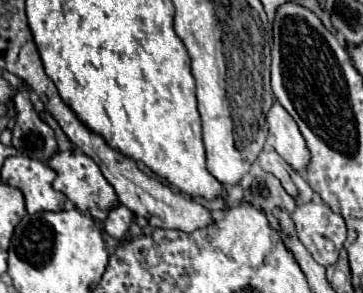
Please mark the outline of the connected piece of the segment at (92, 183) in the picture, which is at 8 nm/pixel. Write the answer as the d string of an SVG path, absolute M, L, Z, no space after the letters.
M56 151L48 161L48 167L52 171L56 171L56 179L54 179L54 189L60 189L78 209L88 211L94 219L104 221L108 211L118 205L118 197L112 189L112 185L108 185L108 181L104 179L104 175L100 173L100 167L84 153L78 151Z

